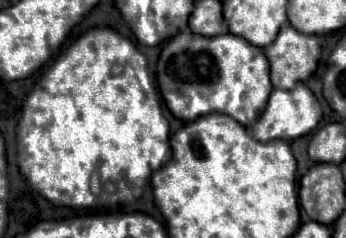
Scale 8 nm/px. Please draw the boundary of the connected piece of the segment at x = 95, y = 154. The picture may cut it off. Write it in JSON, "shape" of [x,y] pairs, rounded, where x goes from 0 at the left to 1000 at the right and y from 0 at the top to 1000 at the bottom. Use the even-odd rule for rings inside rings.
{"shape":[[[263,118],[225,155],[142,286],[130,319],[101,353],[101,378],[72,412],[61,504],[49,529],[49,672],[61,731],[78,748],[78,765],[142,849],[159,866],[199,866],[199,874],[257,874],[275,857],[292,857],[303,840],[350,849],[350,840],[390,840],[413,815],[413,790],[431,756],[442,718],[465,706],[486,672],[491,647],[488,613],[488,521],[477,487],[465,479],[465,437],[445,357],[445,336],[428,290],[425,244],[390,202],[390,185],[350,143],[338,143],[321,118]]]}

